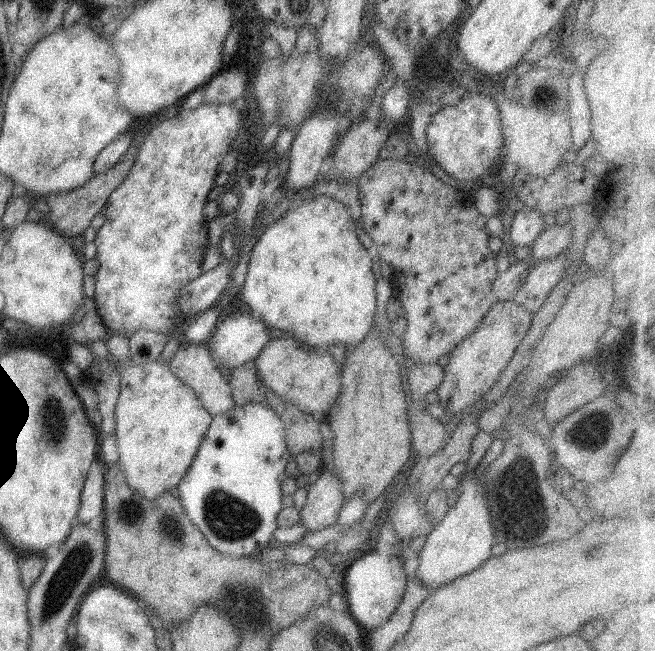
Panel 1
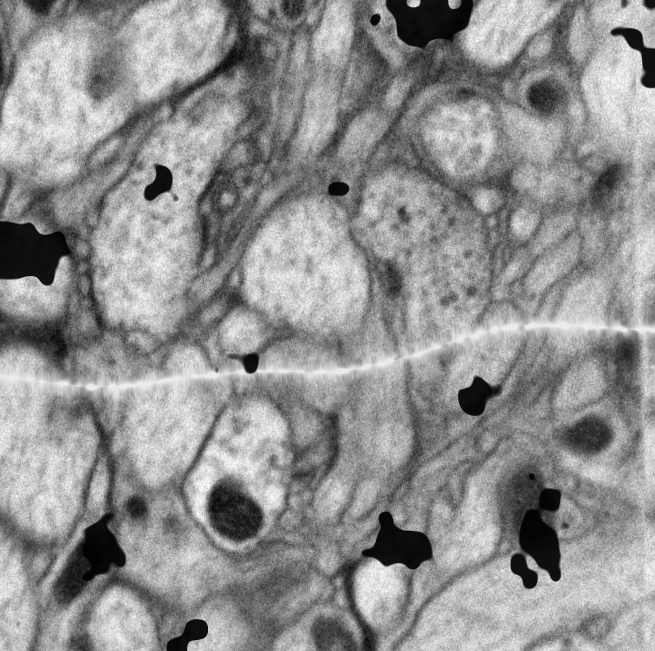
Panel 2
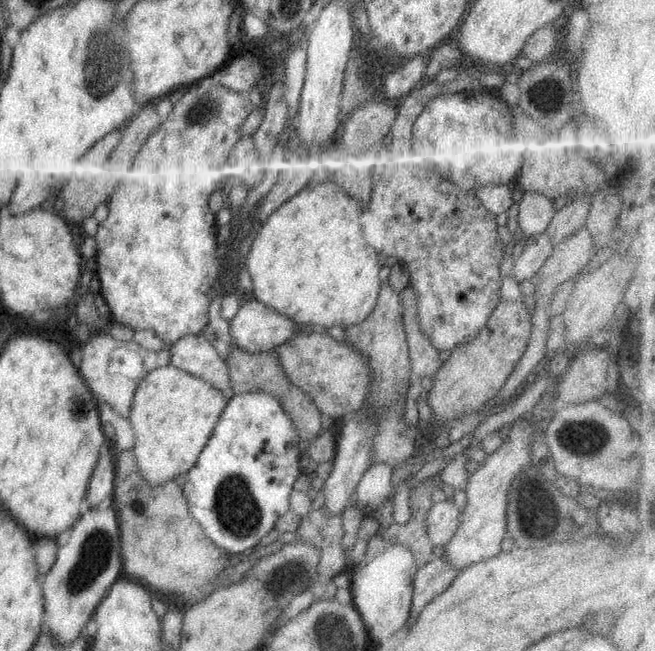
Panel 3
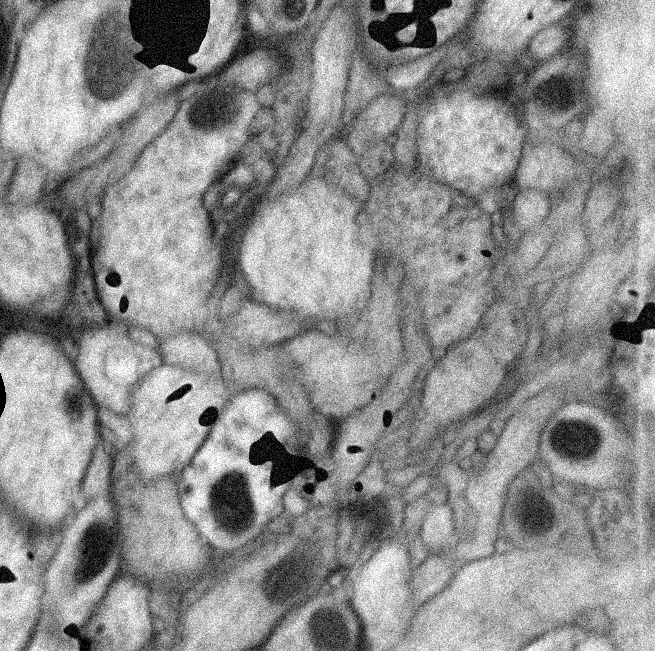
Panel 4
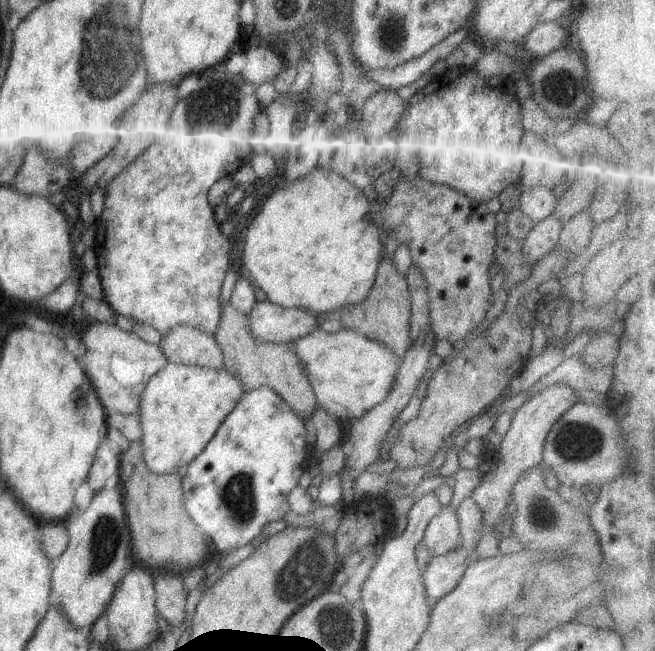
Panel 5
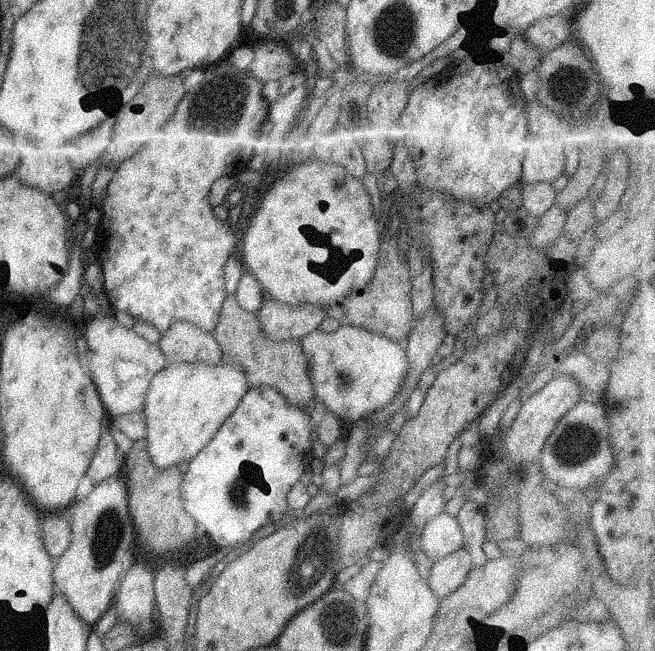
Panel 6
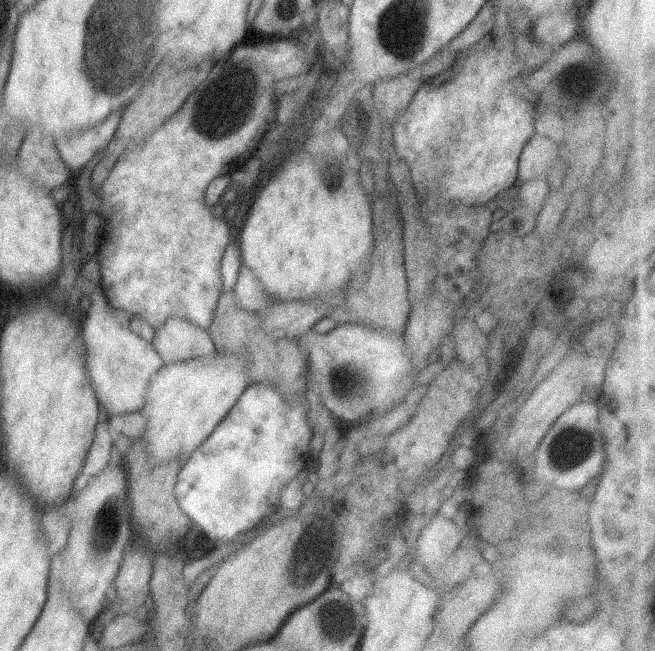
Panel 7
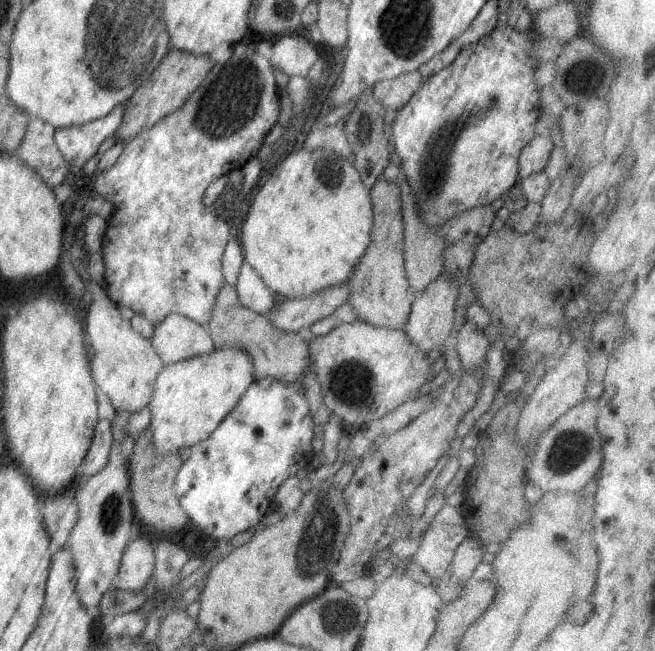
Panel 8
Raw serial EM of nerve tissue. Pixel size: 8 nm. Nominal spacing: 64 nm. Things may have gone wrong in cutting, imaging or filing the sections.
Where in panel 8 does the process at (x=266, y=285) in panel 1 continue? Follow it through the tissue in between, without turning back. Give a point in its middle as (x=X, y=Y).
(x=311, y=224)

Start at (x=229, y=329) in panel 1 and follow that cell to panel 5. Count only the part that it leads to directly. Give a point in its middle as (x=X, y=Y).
(x=268, y=323)

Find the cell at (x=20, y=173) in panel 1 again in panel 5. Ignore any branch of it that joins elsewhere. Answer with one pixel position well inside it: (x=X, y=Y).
(x=74, y=67)

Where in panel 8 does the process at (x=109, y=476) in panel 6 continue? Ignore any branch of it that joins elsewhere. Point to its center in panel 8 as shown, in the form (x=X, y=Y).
(x=98, y=456)

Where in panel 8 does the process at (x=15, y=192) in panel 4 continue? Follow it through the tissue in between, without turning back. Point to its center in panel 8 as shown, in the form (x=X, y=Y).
(x=38, y=148)

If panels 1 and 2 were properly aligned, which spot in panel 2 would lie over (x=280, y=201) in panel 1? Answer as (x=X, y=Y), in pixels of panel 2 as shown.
(x=276, y=201)

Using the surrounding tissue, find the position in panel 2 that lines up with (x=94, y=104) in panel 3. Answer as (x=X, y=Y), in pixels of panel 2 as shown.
(x=96, y=104)

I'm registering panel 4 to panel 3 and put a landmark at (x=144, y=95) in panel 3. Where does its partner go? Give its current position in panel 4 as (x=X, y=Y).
(x=150, y=95)

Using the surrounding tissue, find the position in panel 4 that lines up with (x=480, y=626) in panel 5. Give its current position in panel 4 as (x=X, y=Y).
(x=475, y=626)

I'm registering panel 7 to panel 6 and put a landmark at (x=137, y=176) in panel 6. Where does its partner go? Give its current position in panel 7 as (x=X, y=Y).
(x=132, y=176)

